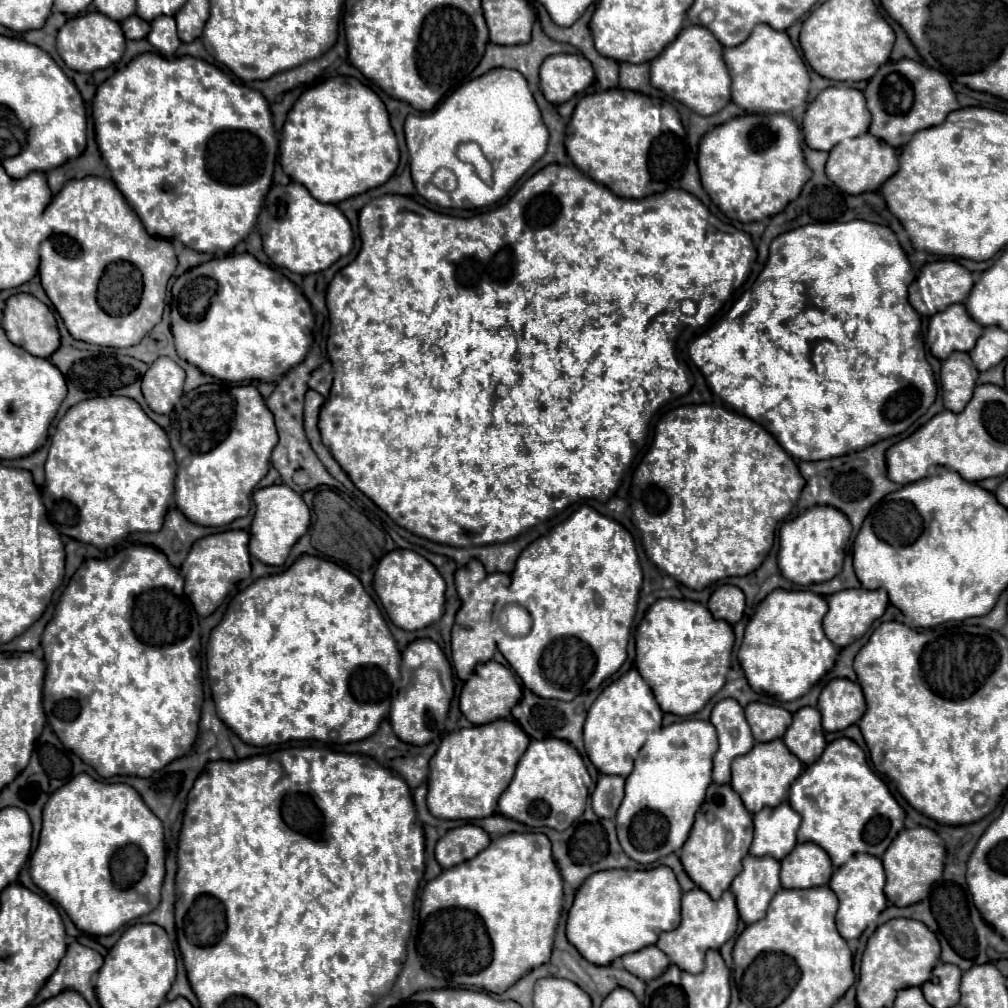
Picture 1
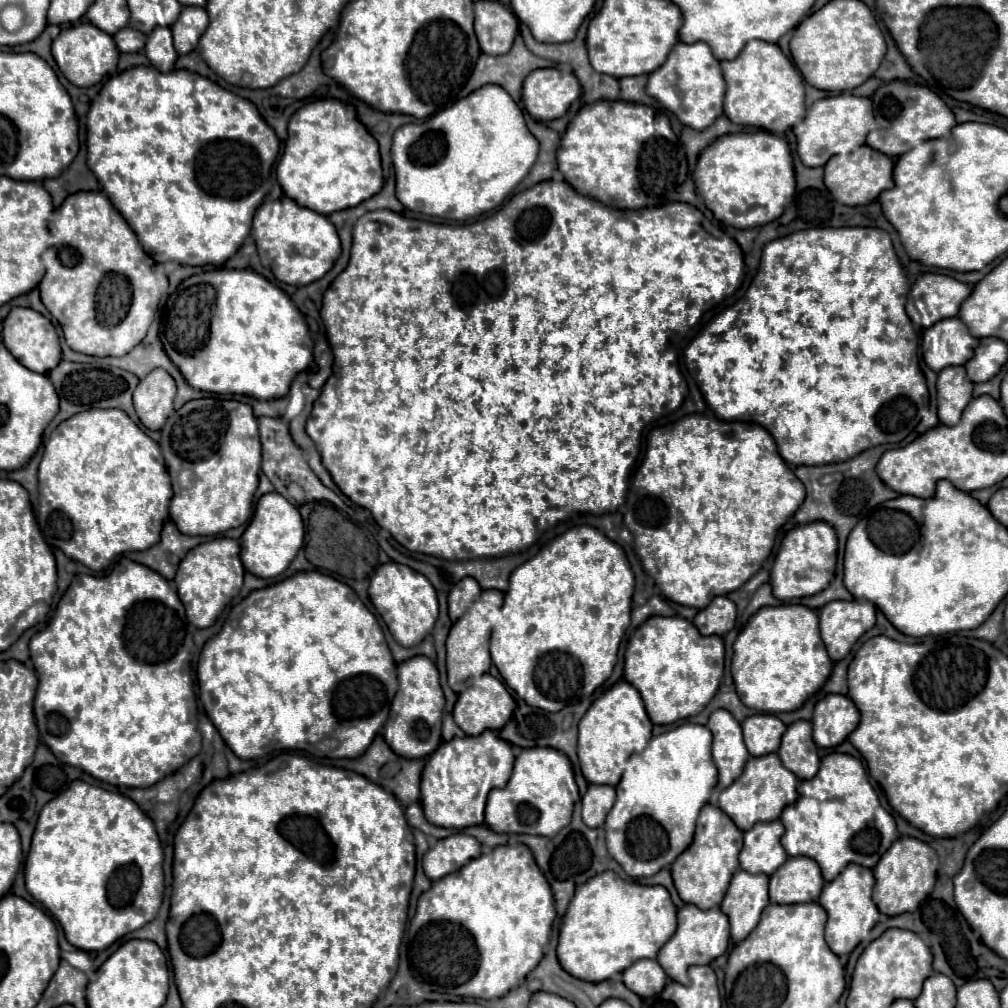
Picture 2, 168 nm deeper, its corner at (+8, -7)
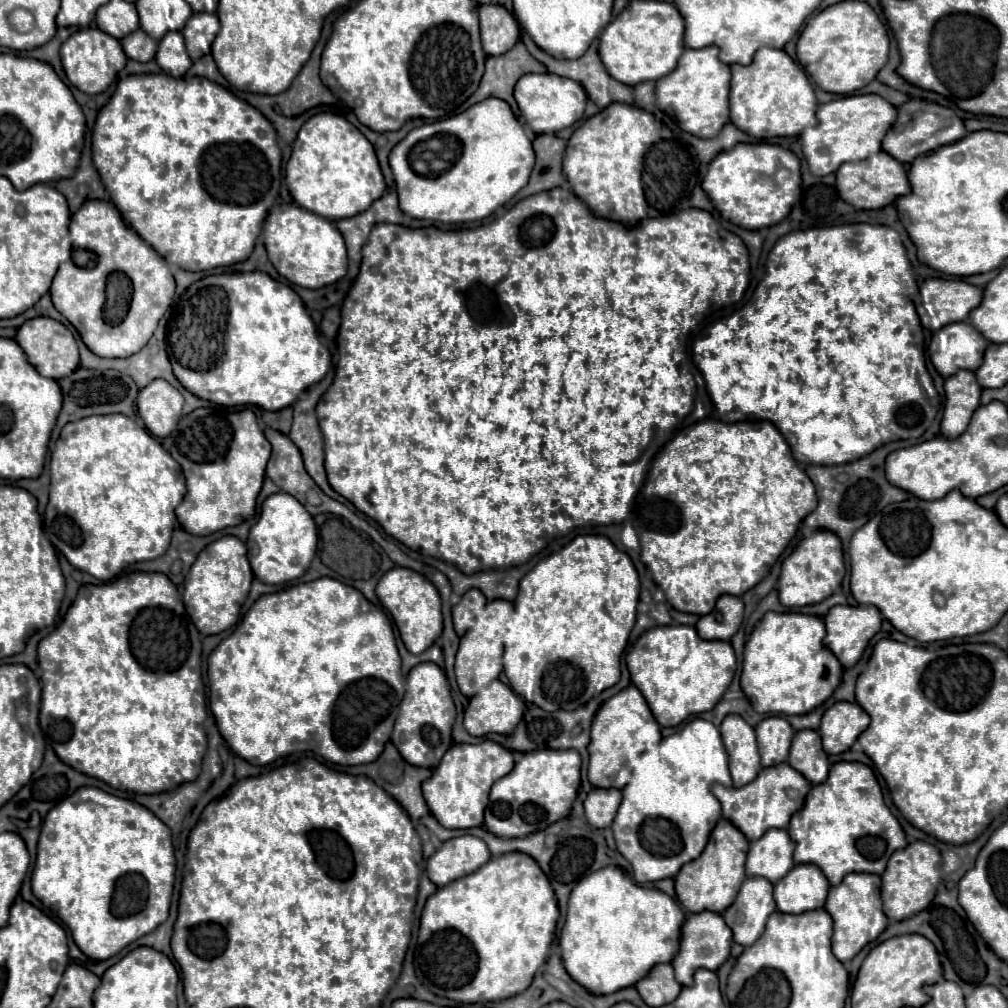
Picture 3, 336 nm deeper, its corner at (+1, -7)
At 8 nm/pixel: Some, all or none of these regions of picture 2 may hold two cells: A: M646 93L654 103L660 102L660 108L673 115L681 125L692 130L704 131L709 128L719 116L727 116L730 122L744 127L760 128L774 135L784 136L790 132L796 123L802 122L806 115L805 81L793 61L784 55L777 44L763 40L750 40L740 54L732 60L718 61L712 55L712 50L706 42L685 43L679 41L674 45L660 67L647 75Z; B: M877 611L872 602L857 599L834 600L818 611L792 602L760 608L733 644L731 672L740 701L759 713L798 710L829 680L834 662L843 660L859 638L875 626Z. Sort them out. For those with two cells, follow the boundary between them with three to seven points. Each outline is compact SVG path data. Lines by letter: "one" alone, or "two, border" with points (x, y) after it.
A: two, border (720, 61), (721, 74), (725, 83), (722, 103), (722, 113), (724, 115)
B: two, border (817, 611), (819, 636), (823, 641), (827, 655), (833, 662)

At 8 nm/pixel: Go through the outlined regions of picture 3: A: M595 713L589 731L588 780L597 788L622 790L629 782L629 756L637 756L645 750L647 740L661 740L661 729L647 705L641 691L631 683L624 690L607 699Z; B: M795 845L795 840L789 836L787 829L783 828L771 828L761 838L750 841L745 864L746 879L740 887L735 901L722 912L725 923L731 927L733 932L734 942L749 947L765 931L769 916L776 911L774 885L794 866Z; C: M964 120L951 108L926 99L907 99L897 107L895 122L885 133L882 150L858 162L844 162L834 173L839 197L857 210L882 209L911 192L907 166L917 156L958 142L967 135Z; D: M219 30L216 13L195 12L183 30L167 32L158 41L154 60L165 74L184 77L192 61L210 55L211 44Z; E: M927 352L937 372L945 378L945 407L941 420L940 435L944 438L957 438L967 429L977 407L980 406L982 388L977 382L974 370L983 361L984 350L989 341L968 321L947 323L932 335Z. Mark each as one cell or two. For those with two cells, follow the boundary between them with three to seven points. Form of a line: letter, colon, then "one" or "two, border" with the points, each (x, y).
A: one
B: two, border (746, 877), (751, 875), (762, 876), (773, 885)
C: two, border (882, 150), (894, 157), (905, 165)
D: two, border (181, 31), (186, 53), (192, 60)
E: two, border (973, 371), (970, 369), (959, 369), (945, 379)

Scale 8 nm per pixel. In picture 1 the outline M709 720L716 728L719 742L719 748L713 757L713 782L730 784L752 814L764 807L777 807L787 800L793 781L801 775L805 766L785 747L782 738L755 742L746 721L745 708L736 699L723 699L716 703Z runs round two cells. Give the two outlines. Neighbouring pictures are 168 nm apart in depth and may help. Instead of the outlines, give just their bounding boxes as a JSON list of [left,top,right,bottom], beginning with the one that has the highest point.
[[709,699,755,784],[730,738,804,814]]

